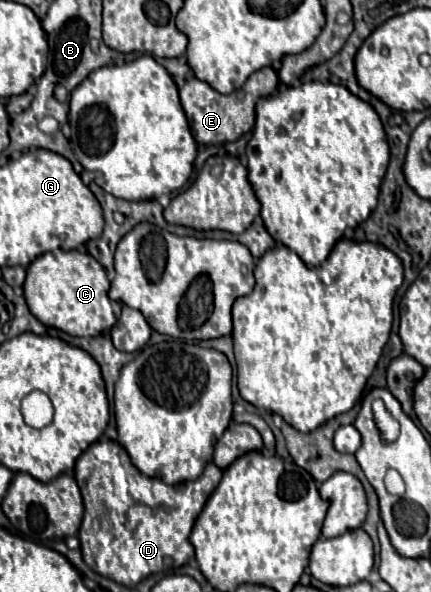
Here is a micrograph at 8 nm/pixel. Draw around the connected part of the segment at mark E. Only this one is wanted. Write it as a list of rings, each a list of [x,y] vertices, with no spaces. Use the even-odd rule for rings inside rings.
[[[263,67],[263,69],[255,71],[253,75],[249,75],[249,79],[243,83],[241,89],[237,89],[229,95],[217,93],[209,83],[205,83],[197,77],[187,79],[187,83],[179,89],[179,97],[181,97],[181,105],[185,109],[185,115],[187,115],[195,141],[203,143],[203,145],[227,143],[227,141],[235,141],[243,133],[251,131],[251,127],[255,125],[257,99],[273,95],[277,91],[277,85],[279,85],[279,77],[271,67]]]

